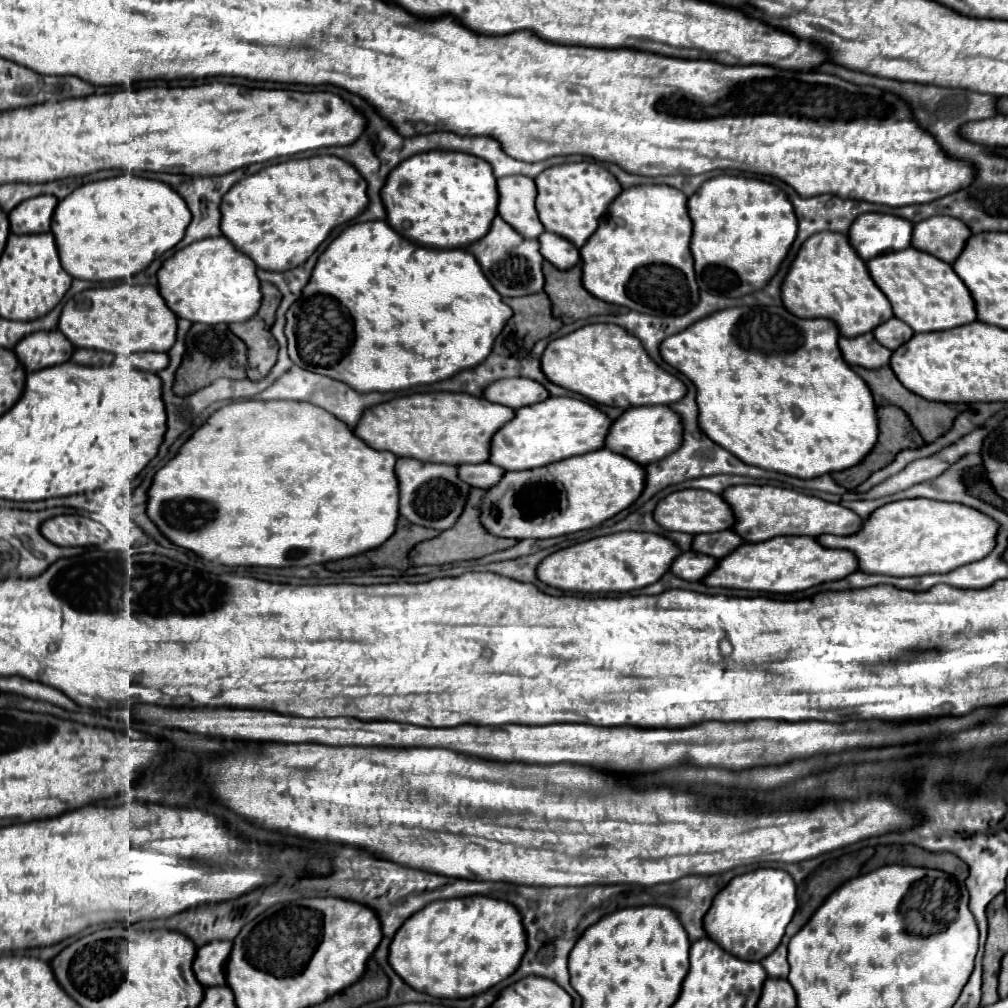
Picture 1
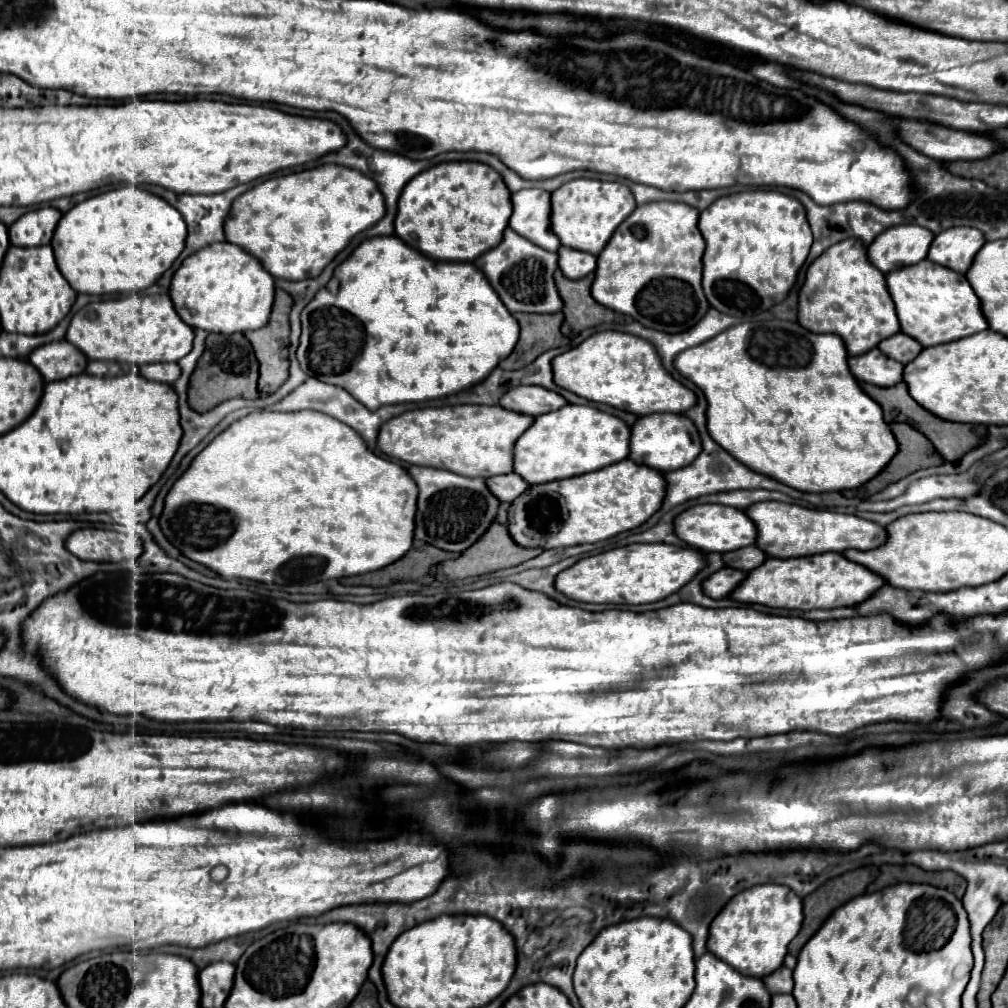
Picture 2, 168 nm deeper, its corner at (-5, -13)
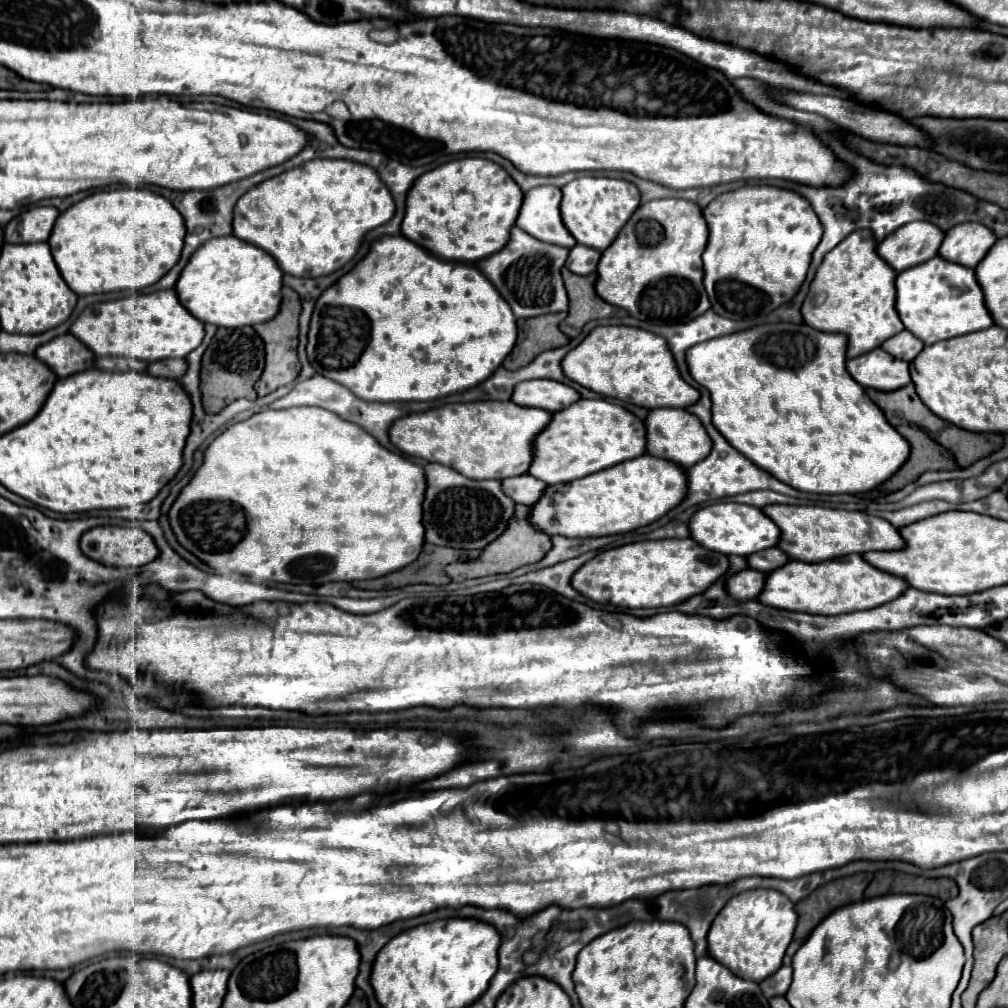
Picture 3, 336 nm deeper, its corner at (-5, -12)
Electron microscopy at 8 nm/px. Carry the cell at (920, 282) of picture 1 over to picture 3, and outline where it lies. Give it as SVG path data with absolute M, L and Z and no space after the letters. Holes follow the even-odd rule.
M940 256L910 270L902 270L896 276L896 310L906 330L924 344L986 330L994 324L984 304L982 288L974 278L974 270L946 262Z

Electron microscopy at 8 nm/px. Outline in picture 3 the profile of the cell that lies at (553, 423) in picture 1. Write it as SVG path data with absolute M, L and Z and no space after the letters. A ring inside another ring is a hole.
M602 398L578 400L570 408L552 414L548 426L534 438L532 464L528 474L546 484L572 482L598 470L610 468L618 462L638 458L644 454L644 446L644 422L630 414L626 408Z

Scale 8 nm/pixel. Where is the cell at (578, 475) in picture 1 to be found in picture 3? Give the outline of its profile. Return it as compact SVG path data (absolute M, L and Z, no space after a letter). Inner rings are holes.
M642 454L640 458L620 462L616 466L610 466L608 470L600 470L596 474L584 476L584 478L578 478L578 480L572 480L566 484L548 486L544 490L542 498L530 508L528 522L536 530L540 530L548 536L596 538L596 536L608 536L608 534L624 534L624 532L632 532L636 528L652 524L654 520L664 516L670 508L680 504L684 494L686 494L686 474L678 464Z

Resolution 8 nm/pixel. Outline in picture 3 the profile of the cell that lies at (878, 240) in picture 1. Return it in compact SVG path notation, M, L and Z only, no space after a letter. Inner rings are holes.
M914 222L898 228L898 232L892 232L892 236L886 236L886 240L878 244L878 254L896 272L902 272L934 258L942 238L944 232L934 228L934 224Z

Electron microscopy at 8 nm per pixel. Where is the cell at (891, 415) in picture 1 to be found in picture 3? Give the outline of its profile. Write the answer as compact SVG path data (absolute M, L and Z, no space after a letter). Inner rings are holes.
M912 424L898 426L896 430L908 442L912 442L912 452L910 452L906 464L902 464L902 468L888 482L884 482L880 486L882 490L886 490L886 492L900 490L906 484L914 482L922 472L928 472L928 470L952 470L952 468L956 468L952 452L946 450L944 446L940 446L938 442L934 442L924 430L920 430Z

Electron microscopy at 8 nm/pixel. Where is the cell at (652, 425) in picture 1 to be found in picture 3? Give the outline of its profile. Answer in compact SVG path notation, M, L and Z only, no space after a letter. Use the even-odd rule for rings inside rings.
M656 408L646 416L646 454L670 460L682 468L694 466L710 454L712 440L708 438L702 422L682 408Z

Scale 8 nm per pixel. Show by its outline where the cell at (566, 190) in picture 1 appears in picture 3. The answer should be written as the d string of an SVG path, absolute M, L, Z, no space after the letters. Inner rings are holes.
M584 176L572 180L562 188L560 212L564 226L576 238L578 244L602 252L614 242L620 228L628 222L628 218L638 208L638 204L640 204L640 192L632 182Z

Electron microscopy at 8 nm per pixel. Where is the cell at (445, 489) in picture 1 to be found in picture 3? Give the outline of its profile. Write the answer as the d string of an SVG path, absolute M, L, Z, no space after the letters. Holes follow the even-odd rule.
M426 464L424 474L426 494L422 524L426 528L426 542L448 548L482 550L504 532L514 514L514 502L502 494L498 480L472 480L442 464Z

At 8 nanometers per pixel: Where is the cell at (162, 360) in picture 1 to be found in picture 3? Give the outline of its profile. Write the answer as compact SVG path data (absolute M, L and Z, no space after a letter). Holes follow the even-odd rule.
M158 360L148 364L148 374L178 380L186 372L186 360Z

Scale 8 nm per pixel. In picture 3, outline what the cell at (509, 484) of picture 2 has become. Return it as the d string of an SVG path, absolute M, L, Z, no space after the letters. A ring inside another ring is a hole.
M530 474L502 480L502 492L506 492L506 496L510 496L514 502L526 504L526 506L534 504L542 496L544 488L546 488L546 484L542 484L542 480L538 480Z

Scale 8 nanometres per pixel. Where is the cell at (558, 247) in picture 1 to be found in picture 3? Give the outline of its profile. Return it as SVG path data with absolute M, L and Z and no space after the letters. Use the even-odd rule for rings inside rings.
M576 244L572 250L570 250L570 256L566 260L566 268L572 272L572 274L578 274L578 276L586 276L586 274L592 274L600 262L600 252L594 250L594 248L586 248L582 244Z

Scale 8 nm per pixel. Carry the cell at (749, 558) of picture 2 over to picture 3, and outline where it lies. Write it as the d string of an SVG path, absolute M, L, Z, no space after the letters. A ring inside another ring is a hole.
M768 548L764 552L754 552L754 556L746 558L748 566L762 572L772 572L788 562L788 556L780 548Z

